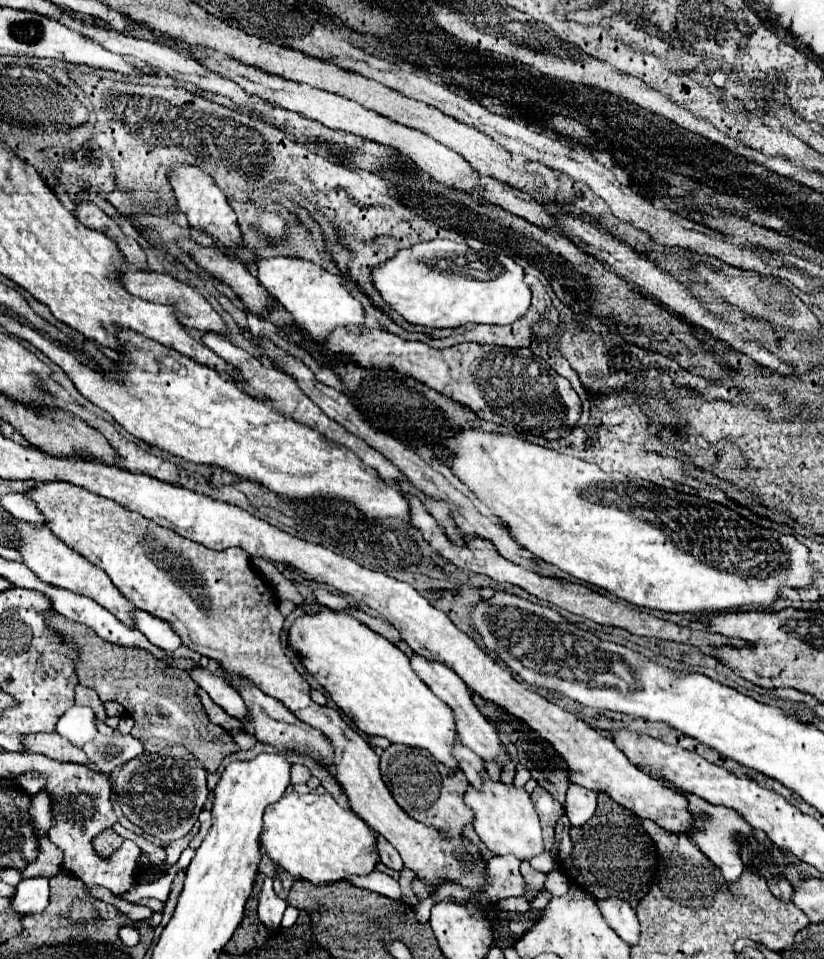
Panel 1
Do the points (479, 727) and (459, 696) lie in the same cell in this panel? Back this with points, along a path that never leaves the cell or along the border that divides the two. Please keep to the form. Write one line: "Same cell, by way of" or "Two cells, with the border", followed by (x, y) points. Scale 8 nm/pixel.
Same cell, by way of (470, 712)

